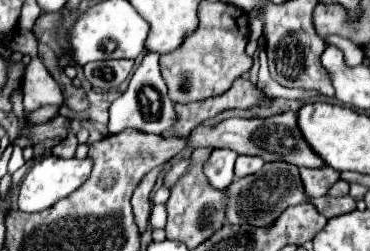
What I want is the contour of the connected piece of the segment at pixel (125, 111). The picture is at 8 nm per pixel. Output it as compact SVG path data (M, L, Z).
M147 52L141 64L135 68L129 88L109 108L109 134L117 134L123 128L137 128L141 132L159 136L165 128L171 128L175 120L177 120L177 114L173 110L173 102L167 96L165 80L161 78L161 72L159 72L159 54Z

